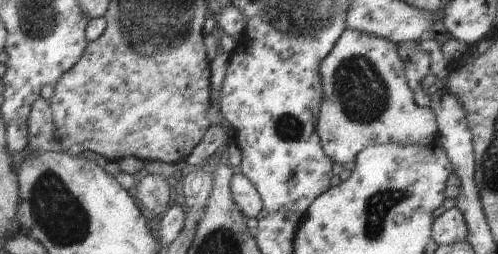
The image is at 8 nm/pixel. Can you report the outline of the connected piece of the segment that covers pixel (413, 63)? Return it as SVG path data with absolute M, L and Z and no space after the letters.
M410 40L399 44L399 53L405 61L406 81L414 91L416 105L430 108L433 98L422 81L432 73L432 57L430 53L420 49L420 40Z

